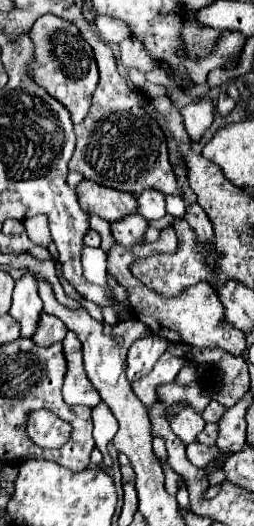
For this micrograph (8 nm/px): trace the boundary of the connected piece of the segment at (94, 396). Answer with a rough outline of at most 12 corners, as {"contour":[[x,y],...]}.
{"contour":[[68,331],[64,401],[98,405],[100,395],[84,373],[82,345]]}

